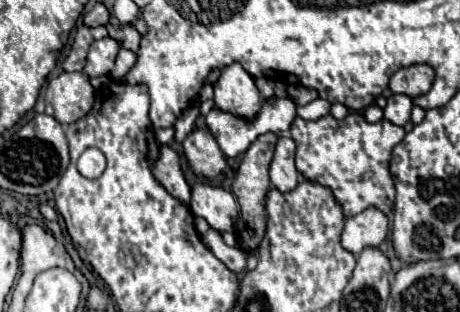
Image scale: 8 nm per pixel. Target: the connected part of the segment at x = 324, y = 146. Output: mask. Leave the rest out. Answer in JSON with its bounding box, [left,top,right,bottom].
[292,111,404,217]

